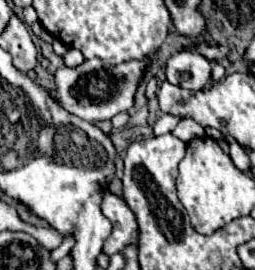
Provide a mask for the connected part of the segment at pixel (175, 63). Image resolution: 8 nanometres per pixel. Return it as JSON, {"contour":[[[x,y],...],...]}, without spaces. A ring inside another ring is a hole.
{"contour":[[[180,51],[172,55],[166,63],[166,79],[172,85],[178,85],[190,91],[200,91],[212,79],[210,69],[212,65],[206,57],[192,51]]]}

